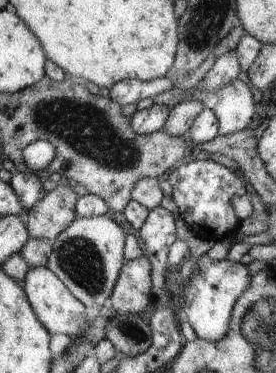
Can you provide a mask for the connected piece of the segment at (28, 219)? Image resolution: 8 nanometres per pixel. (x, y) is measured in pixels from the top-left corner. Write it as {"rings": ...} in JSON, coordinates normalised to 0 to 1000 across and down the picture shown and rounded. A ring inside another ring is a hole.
{"rings":[[[214,491],[149,539],[69,579],[101,635],[188,646],[283,584],[272,574],[275,542],[279,523],[264,504]]]}

